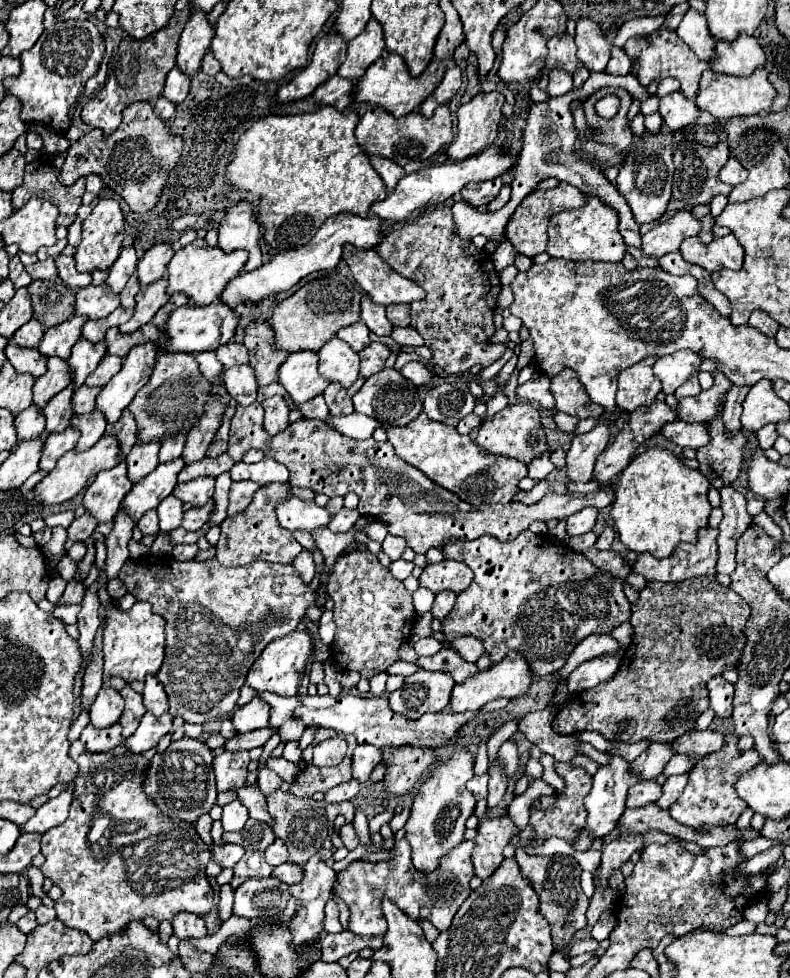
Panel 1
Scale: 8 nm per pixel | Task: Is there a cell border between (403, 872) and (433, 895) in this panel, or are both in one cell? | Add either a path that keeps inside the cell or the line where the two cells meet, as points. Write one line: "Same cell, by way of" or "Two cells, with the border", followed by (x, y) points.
Same cell, by way of (416, 875)

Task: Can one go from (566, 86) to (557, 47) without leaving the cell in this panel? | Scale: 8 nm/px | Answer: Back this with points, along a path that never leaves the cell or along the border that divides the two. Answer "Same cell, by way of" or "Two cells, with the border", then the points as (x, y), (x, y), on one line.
Two cells, with the border (545, 90), (548, 83), (548, 72), (557, 65), (562, 65), (564, 70), (572, 75)

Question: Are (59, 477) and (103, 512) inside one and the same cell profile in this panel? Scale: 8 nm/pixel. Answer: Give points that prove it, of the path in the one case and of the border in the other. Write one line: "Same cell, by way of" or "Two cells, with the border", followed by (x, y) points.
Two cells, with the border (86, 488), (101, 471), (114, 468), (114, 466), (118, 465), (119, 461)

